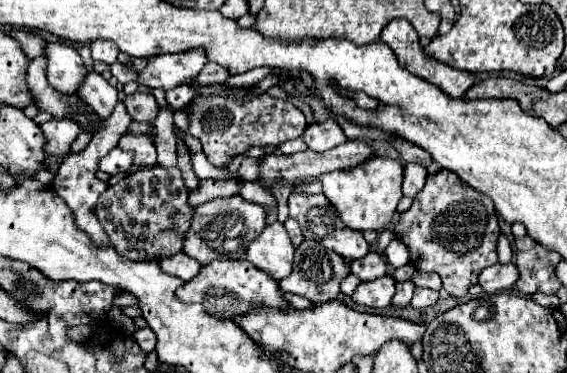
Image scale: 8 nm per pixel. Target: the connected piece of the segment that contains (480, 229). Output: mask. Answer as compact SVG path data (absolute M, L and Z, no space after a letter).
M449 170L429 174L421 194L413 198L411 208L399 214L395 222L395 236L409 248L411 264L419 272L439 274L443 288L451 296L465 296L477 284L481 270L497 262L495 248L499 234L493 202L463 184Z

